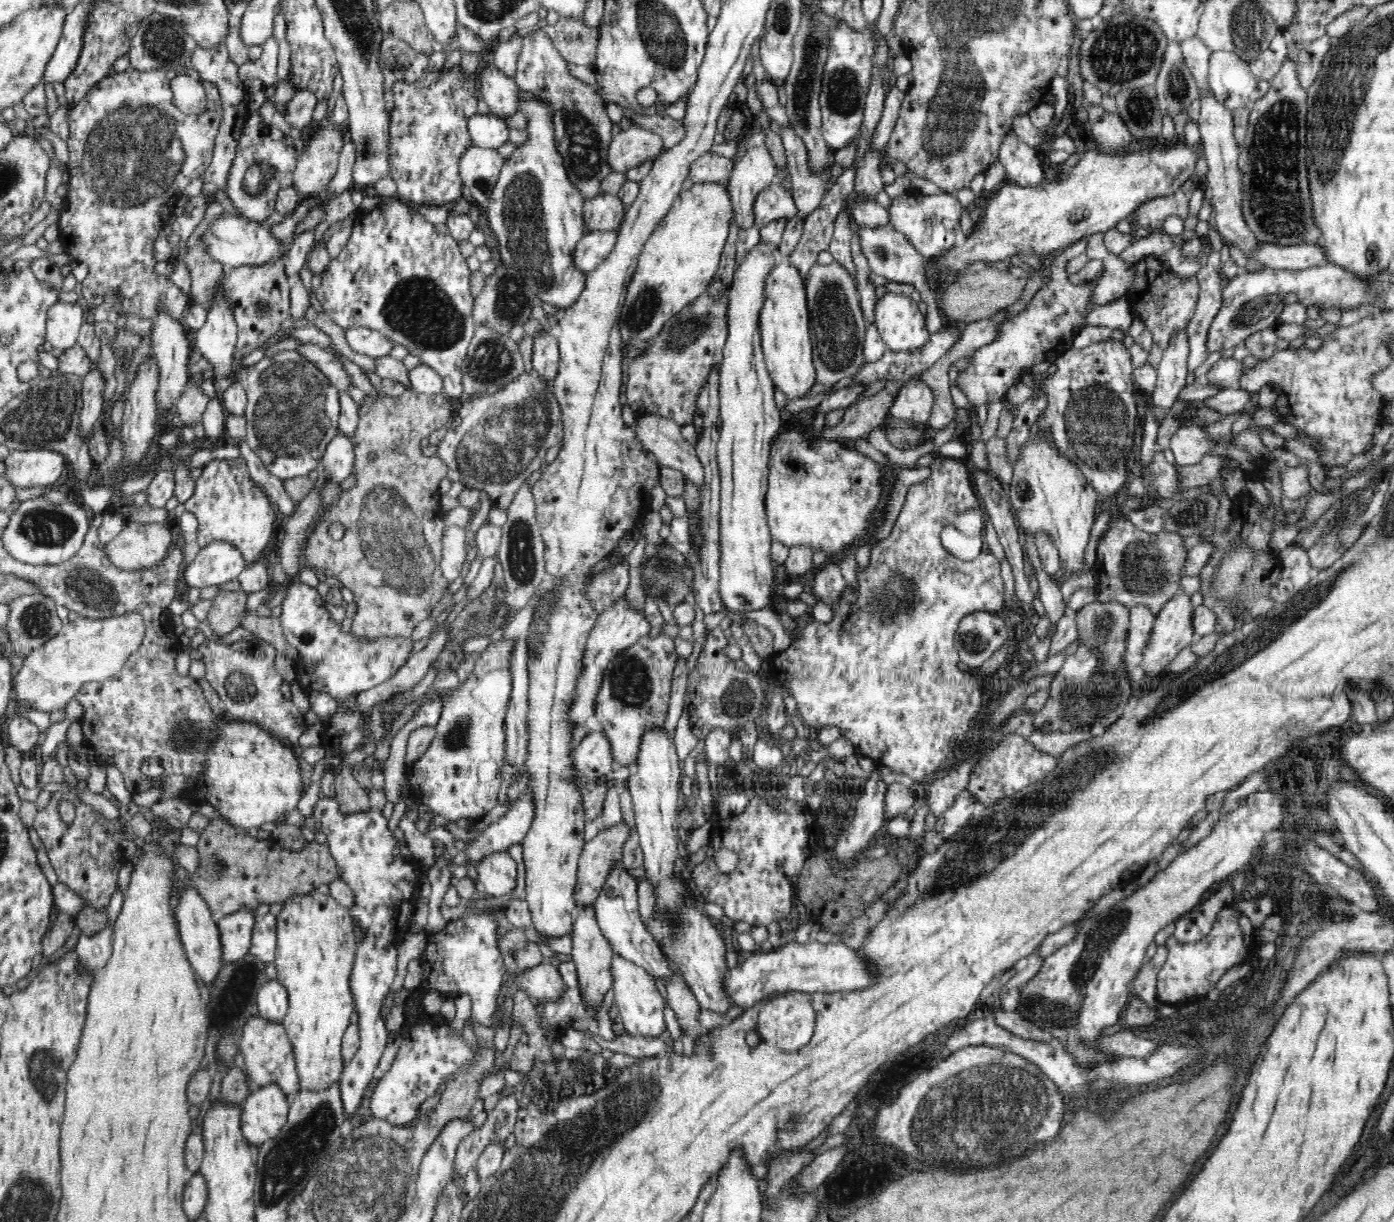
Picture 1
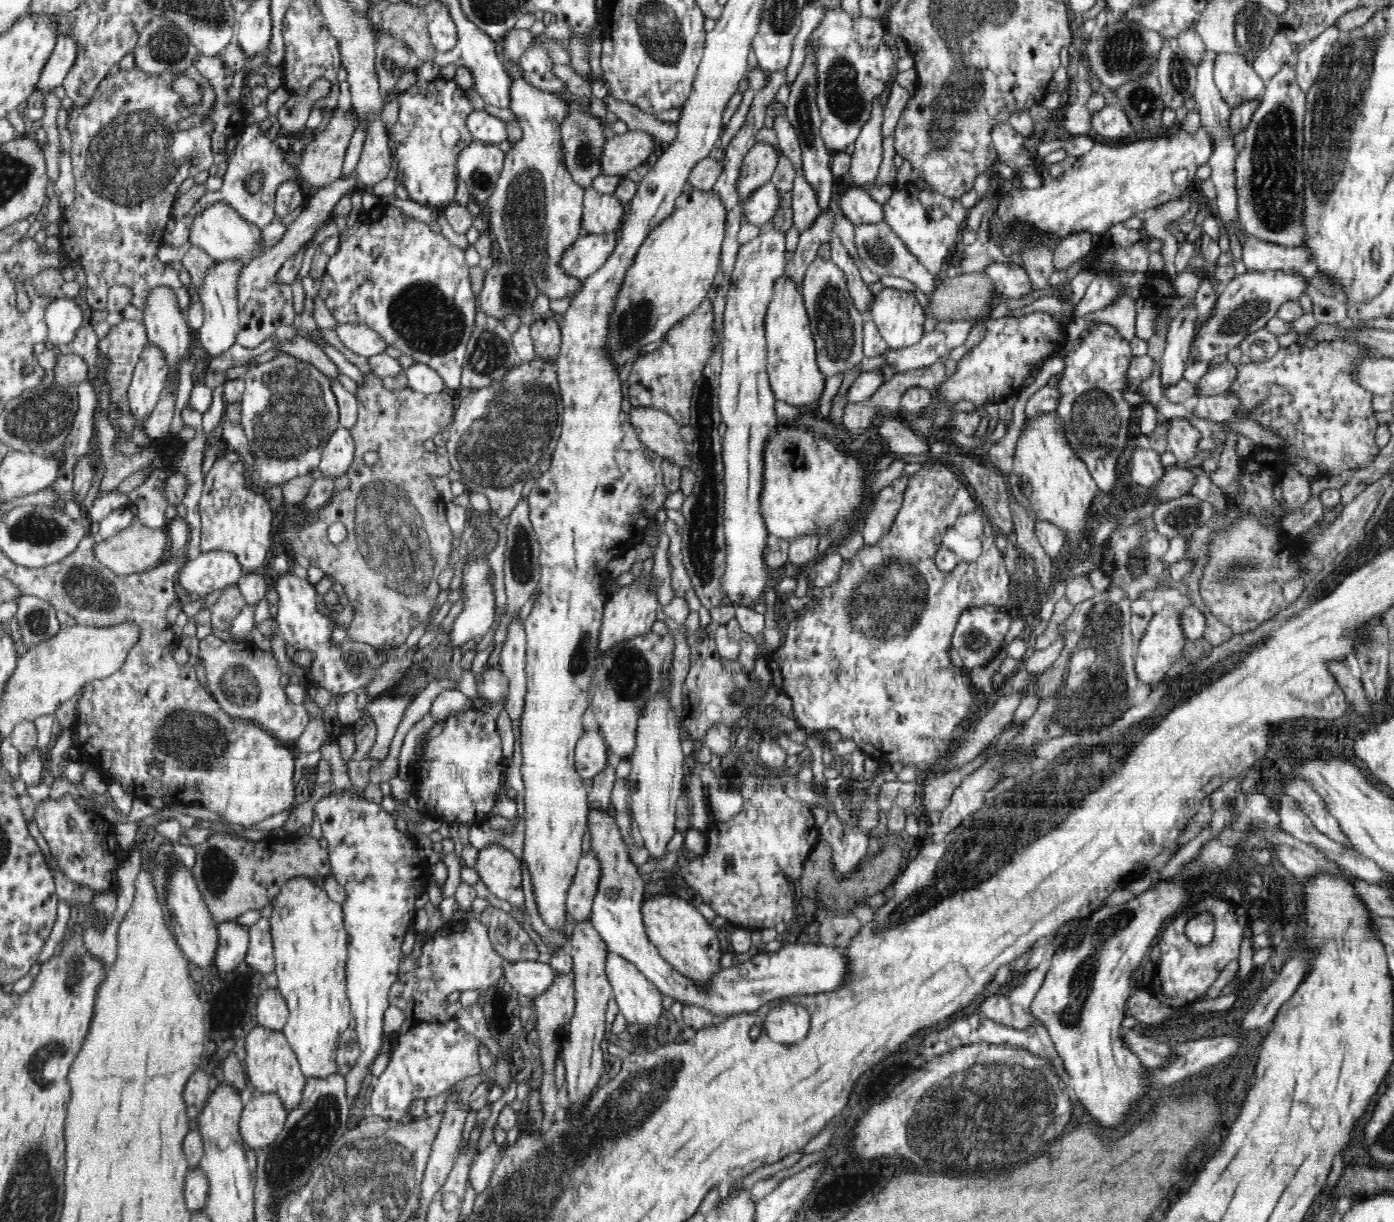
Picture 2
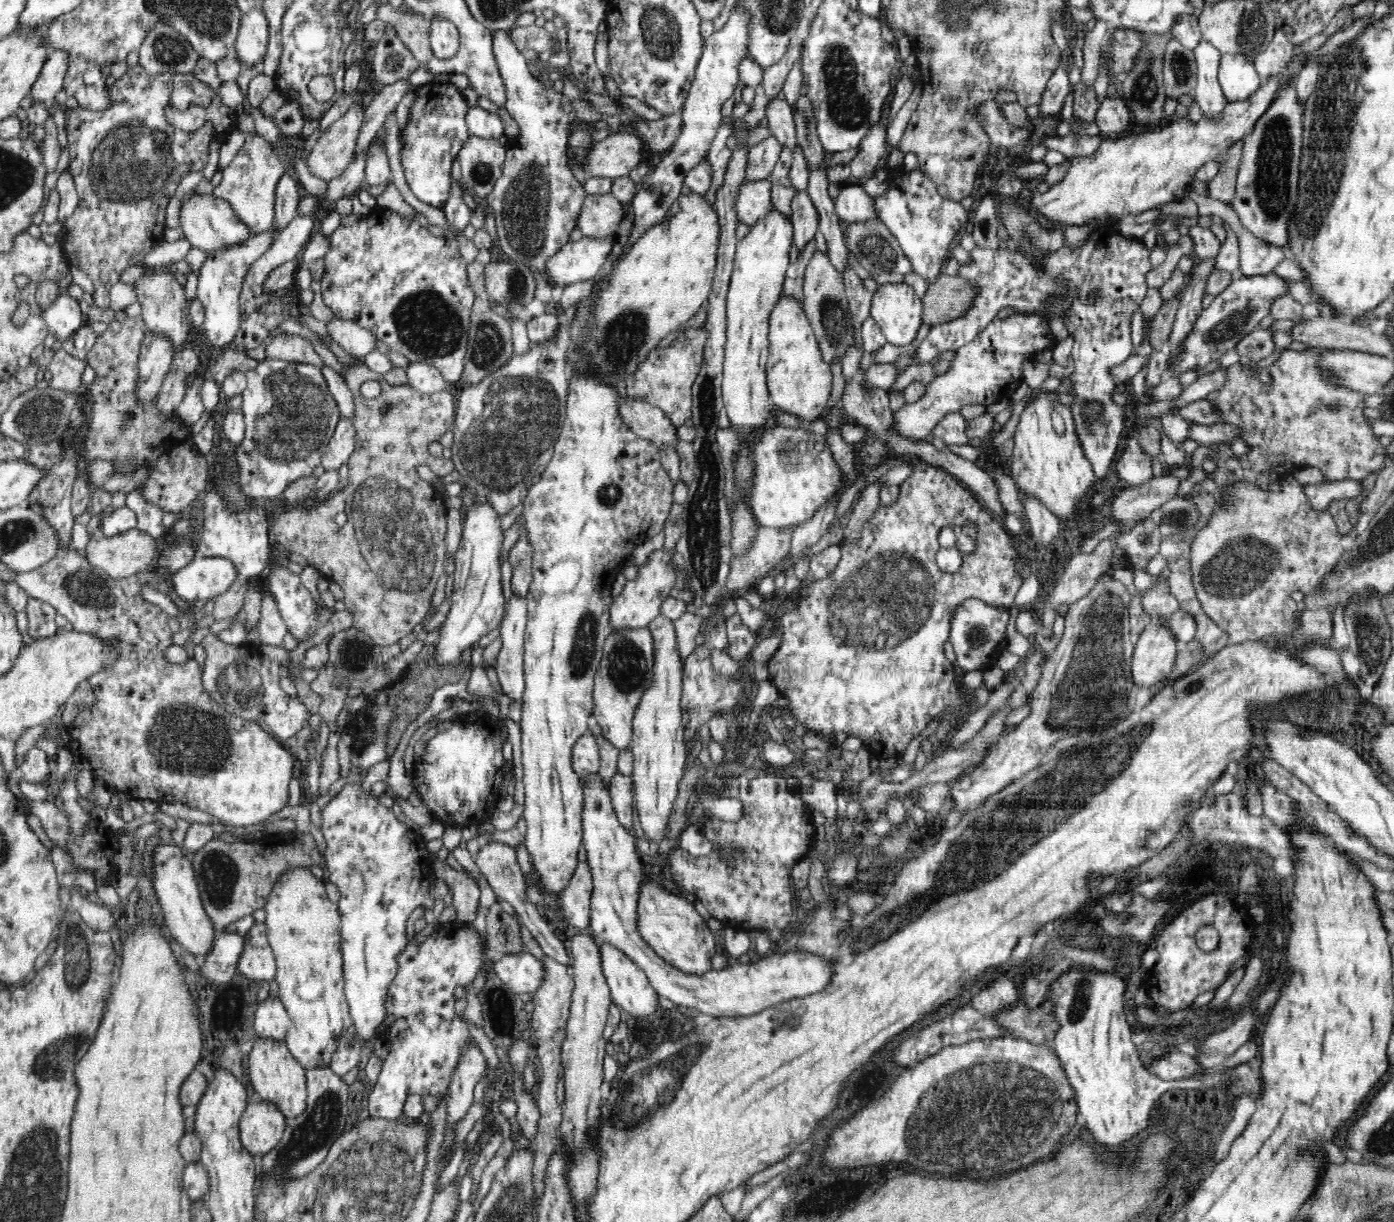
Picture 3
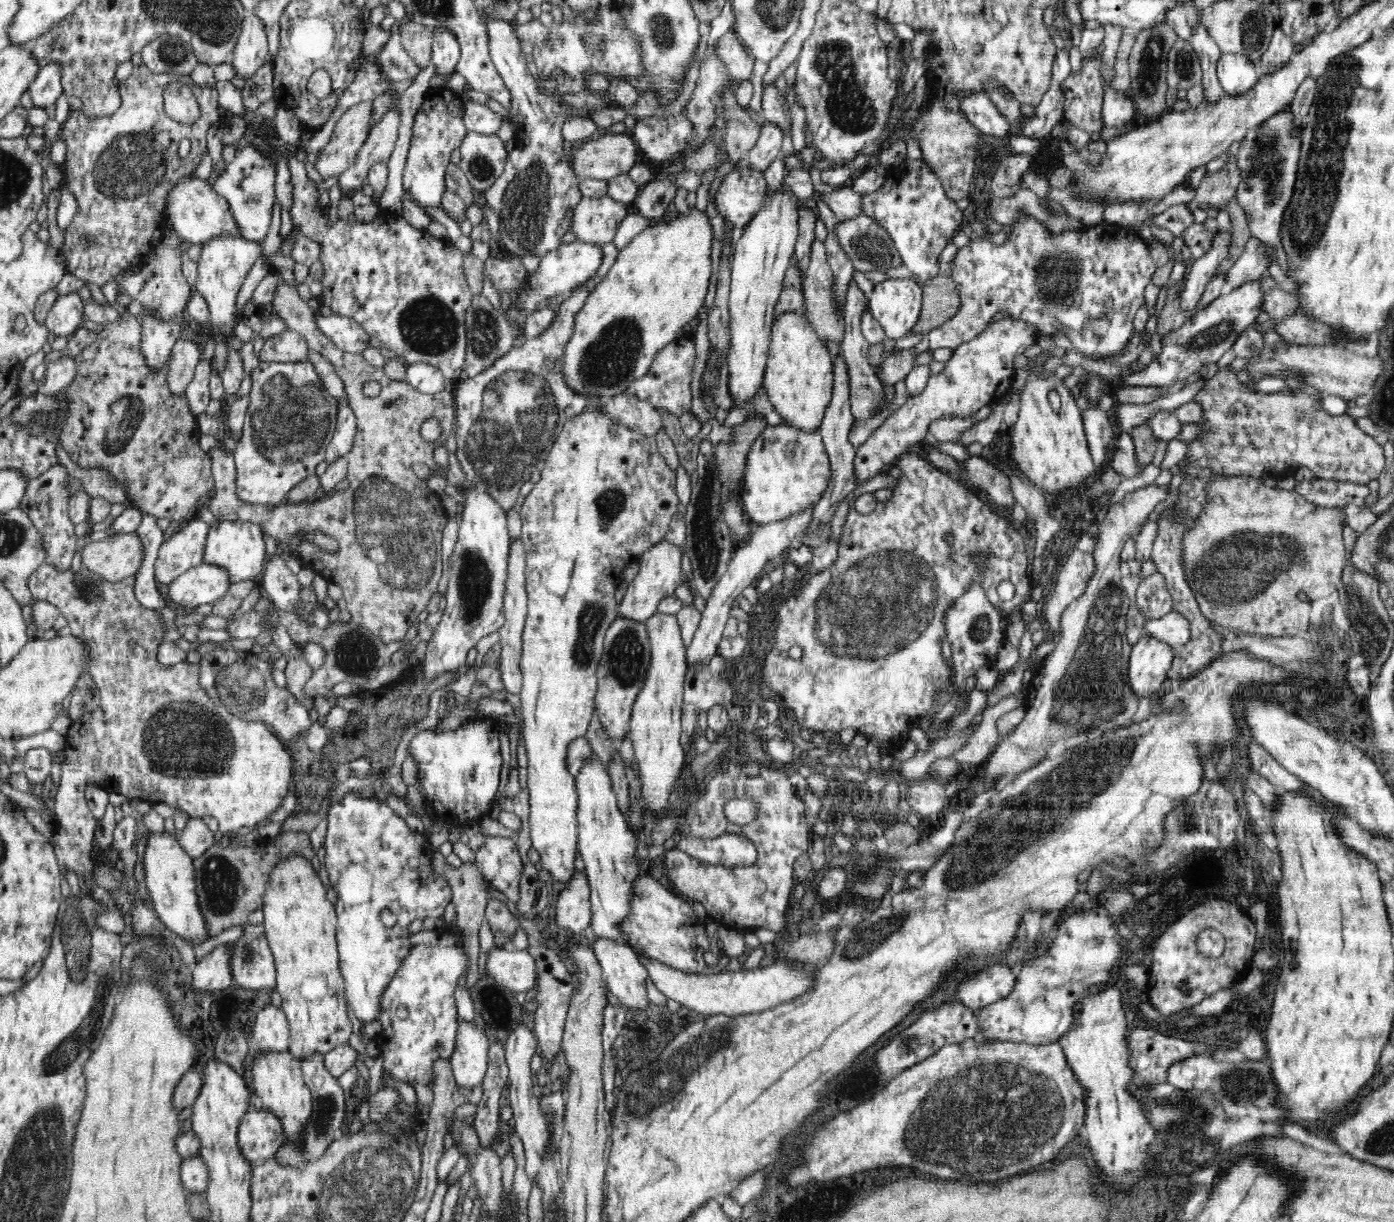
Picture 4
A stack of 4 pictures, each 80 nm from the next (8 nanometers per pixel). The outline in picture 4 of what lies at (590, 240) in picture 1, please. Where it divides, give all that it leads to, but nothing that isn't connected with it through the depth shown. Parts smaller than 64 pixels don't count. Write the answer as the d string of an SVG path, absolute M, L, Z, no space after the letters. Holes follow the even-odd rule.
M574 241L572 243L562 243L556 250L550 250L544 254L538 270L528 275L528 281L525 288L514 300L515 304L519 304L523 309L515 311L510 309L504 311L504 316L508 320L508 326L512 327L514 340L518 335L525 335L524 326L527 316L536 312L534 310L539 300L556 296L560 292L569 294L573 288L585 283L592 274L595 274L601 266L603 260L602 245L598 243L586 243L586 241Z

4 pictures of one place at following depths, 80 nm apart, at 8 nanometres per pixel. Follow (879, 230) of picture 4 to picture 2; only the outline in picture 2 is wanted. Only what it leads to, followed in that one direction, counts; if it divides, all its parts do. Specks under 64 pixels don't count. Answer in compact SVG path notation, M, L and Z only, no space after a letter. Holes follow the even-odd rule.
M886 221L878 224L858 224L854 228L855 246L858 251L858 256L864 264L872 271L881 276L898 276L898 278L906 278L913 282L926 296L930 298L934 288L936 288L936 278L926 268L917 261L910 253L910 250L904 246L904 241L894 233L890 225Z

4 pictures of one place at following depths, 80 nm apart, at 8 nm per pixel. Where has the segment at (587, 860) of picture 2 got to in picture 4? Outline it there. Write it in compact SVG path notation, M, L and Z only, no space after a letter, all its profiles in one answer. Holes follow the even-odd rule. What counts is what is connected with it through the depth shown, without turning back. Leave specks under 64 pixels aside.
M576 872L558 895L555 921L567 933L580 934L591 923L590 887L587 874Z

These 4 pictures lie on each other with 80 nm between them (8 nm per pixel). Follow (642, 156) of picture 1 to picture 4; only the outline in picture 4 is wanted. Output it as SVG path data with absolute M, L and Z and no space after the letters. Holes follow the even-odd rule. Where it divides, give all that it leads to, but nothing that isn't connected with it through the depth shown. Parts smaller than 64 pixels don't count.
M607 133L595 141L576 144L573 153L572 173L578 179L610 180L629 174L638 160L636 141L624 134Z

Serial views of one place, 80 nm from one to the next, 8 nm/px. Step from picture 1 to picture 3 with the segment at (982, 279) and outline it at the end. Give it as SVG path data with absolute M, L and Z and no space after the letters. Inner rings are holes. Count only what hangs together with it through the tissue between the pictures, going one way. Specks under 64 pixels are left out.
M940 274L928 284L922 299L922 324L932 327L960 318L966 310L970 310L976 290L978 287L958 274Z

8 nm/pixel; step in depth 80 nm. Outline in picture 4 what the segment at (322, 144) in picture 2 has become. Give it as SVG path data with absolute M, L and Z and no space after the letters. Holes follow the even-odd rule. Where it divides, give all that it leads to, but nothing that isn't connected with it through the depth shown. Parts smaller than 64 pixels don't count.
M371 101L357 102L348 109L336 122L332 137L317 156L315 168L324 179L339 176L352 165L370 134Z

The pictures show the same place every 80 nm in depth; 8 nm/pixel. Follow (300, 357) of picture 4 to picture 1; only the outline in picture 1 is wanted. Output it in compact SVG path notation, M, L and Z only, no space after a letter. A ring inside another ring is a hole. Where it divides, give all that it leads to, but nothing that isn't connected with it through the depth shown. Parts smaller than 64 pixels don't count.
M301 343L296 349L300 355L314 363L329 379L329 381L342 392L348 391L352 379L344 369L342 361L338 361L334 353L323 349L314 343Z

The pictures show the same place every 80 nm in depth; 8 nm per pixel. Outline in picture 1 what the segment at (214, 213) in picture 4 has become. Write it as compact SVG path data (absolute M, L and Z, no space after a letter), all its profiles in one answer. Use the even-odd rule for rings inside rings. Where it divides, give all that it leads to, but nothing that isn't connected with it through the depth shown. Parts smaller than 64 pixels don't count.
M224 214L213 221L200 237L213 260L223 265L224 273L240 266L261 266L286 254L284 242L276 239L266 226L250 222L244 216Z

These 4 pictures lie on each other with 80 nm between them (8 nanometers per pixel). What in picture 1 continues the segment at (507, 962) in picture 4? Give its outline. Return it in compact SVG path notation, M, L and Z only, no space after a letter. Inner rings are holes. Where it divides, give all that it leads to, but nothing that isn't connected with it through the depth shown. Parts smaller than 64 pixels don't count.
M538 964L519 973L516 977L508 977L514 990L523 990L537 1003L557 1002L561 997L565 983L557 968L551 964Z

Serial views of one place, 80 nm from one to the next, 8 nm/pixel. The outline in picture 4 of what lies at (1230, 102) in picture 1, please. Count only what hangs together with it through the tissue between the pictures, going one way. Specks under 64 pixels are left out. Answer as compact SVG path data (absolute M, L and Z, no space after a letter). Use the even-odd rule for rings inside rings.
M1222 53L1216 74L1228 96L1244 94L1246 90L1254 88L1258 80L1254 64L1242 54Z

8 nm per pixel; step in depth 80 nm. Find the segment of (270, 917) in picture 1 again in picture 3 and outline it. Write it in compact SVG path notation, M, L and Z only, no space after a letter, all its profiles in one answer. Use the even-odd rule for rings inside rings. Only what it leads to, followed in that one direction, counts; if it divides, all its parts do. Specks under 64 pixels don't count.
M255 923L245 935L244 953L237 971L253 982L271 982L276 978L276 962L271 950L266 923Z

